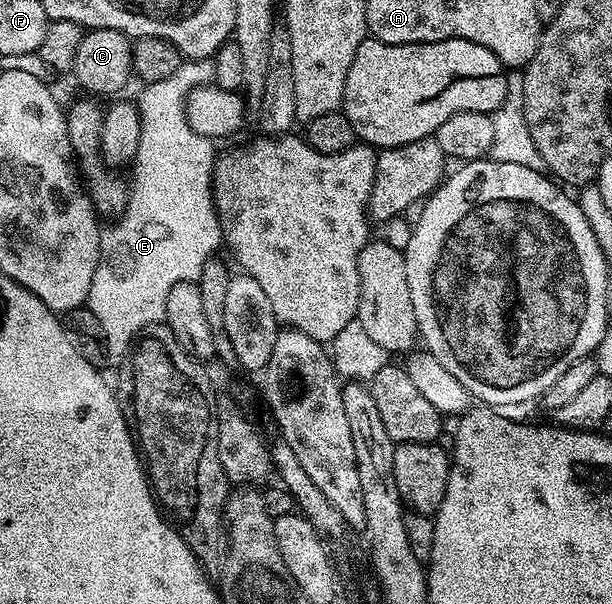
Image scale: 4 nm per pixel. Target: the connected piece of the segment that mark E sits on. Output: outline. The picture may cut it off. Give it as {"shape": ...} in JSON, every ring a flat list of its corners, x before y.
{"shape":[[212,58,199,59,196,61,182,62,181,68,171,77,163,81,155,81,144,88,145,92,139,100,141,112,141,136,139,137,139,147,137,149,137,158,131,164,133,170,133,179,131,175,131,190,129,200,125,206,125,211,108,228,107,226,101,232,101,252,99,261,95,265,95,277,91,277,91,289,87,306,93,310,95,317,99,317,99,325,103,325,105,334,105,344,109,354,108,362,117,363,121,358,128,356,131,351,131,344,140,336,141,330,152,323,160,323,165,318,165,306,167,305,167,293,171,293,171,285,180,283,196,283,197,278,203,273,203,265,207,265,209,259,218,254,217,246,222,246,223,236,221,234,221,220,217,218,217,207,213,203,213,161,215,158,214,140,205,135,195,133,185,116,185,96,195,87,203,87,213,83,213,61]]}

